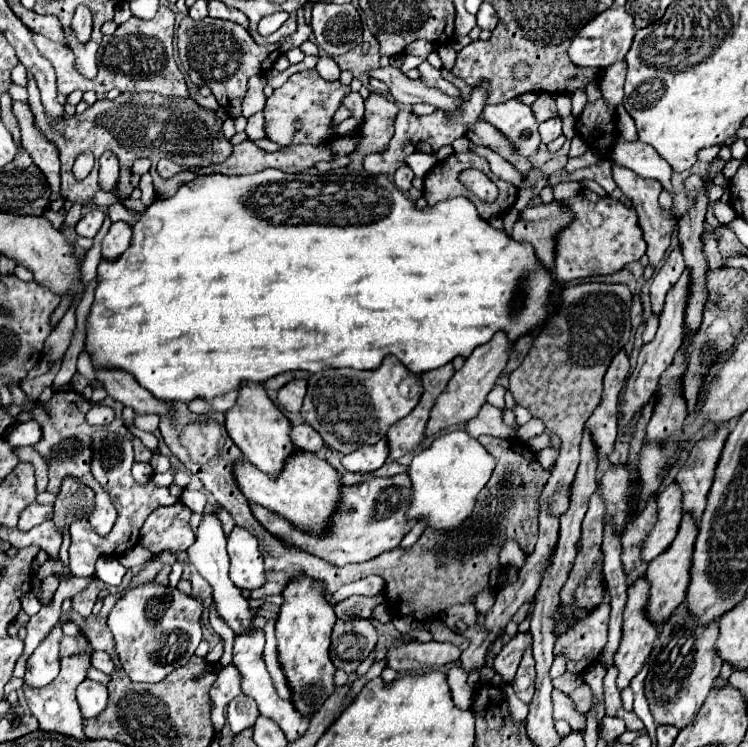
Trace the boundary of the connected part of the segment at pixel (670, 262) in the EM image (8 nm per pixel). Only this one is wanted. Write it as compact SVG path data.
M679 248L675 252L671 252L665 260L665 264L655 272L653 282L651 282L651 310L655 316L659 316L659 312L663 310L665 304L665 294L677 284L679 276L683 274L685 264L683 264L683 256L679 256Z

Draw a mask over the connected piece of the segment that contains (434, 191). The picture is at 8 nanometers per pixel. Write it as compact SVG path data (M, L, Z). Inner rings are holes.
M469 152L451 154L447 160L437 162L425 176L423 196L427 204L433 206L447 198L467 196L467 188L459 182L459 174L469 168L475 168L487 176L493 176L493 172L489 170L489 162L477 154L469 154Z

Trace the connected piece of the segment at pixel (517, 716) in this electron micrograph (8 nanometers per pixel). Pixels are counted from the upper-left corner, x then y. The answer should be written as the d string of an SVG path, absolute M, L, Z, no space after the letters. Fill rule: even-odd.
M507 684L507 686L503 686L503 692L505 692L505 696L507 696L507 704L509 704L509 712L511 712L511 718L513 718L513 722L515 724L523 724L525 722L525 718L527 718L527 704L523 704L521 700L517 700L517 696L515 696L515 692L513 692L513 688Z

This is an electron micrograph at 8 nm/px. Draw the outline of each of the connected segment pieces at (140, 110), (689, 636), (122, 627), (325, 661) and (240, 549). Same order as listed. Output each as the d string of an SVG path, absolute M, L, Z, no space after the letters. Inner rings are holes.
M29 80L27 92L29 92L29 108L31 108L31 114L35 118L37 128L45 134L45 138L49 142L59 146L59 152L61 152L61 196L65 200L89 204L91 196L99 190L97 166L81 182L77 182L73 172L71 172L75 158L85 150L93 152L95 162L99 160L99 156L105 150L115 152L115 156L121 162L119 192L125 198L133 192L129 176L131 176L131 166L137 158L151 158L151 162L153 162L153 168L151 168L153 185L157 192L161 192L161 188L159 188L161 178L155 172L155 166L161 158L171 158L171 160L175 160L187 168L205 168L207 164L209 166L221 164L231 156L233 146L223 136L223 130L221 130L223 120L217 118L213 110L199 106L191 98L175 98L175 96L161 96L161 94L119 94L115 100L97 100L83 114L63 116L61 120L51 122L43 110L43 104L39 98L39 88L37 88L35 80ZM179 144L197 146L197 150L193 150L197 154L191 154L189 158L185 158L183 154L177 154L175 146L179 146Z
M681 604L675 614L663 624L657 638L659 646L655 642L655 648L647 660L649 674L645 678L645 696L657 726L669 724L683 728L691 724L691 720L697 716L713 686L713 680L719 676L721 670L721 660L719 656L715 656L713 650L717 638L717 622L707 628L699 628L699 622L695 622L695 618L687 614L685 604Z
M145 582L127 590L107 616L107 626L113 632L119 662L133 682L159 682L175 668L187 664L201 642L203 602L195 594L185 594L177 588Z
M307 576L287 586L283 598L285 602L281 606L275 624L279 664L291 688L291 702L295 710L301 716L313 716L323 706L323 702L335 692L335 684L333 684L335 666L329 658L331 630L335 626L333 604L323 598L323 588L319 588L319 584L311 584Z
M235 526L227 538L227 552L231 558L229 578L239 590L255 590L265 584L263 556L251 532Z

